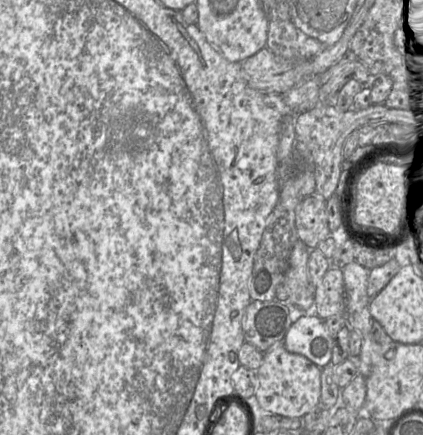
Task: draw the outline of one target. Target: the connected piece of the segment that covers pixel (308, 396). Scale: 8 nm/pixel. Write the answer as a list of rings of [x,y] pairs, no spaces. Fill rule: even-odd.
[[[283,341],[263,352],[262,365],[256,371],[257,388],[253,400],[258,407],[275,415],[298,418],[320,404],[322,368],[306,357],[286,350]]]

